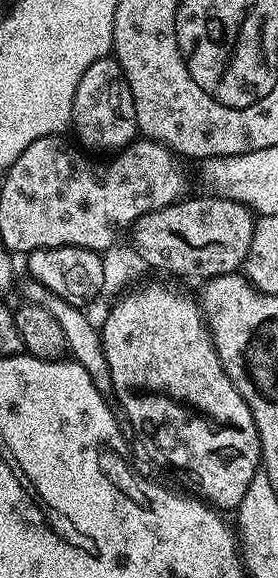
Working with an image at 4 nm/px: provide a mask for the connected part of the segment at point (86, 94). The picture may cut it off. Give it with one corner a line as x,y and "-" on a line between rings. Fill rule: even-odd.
113,57
93,61
93,65
85,69
85,77
77,81
77,93
73,93
70,130
75,131
76,137
80,139
78,142
91,153
118,153
136,138
133,93
125,81
121,65

